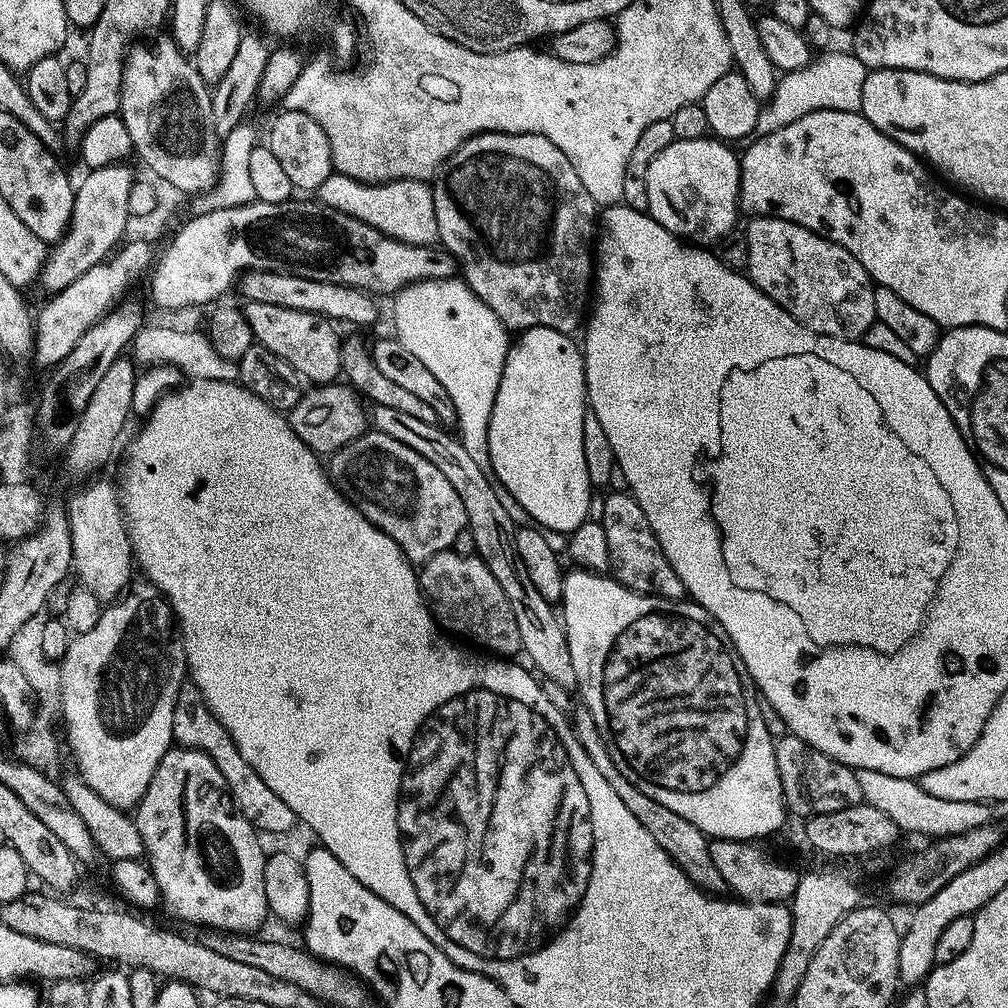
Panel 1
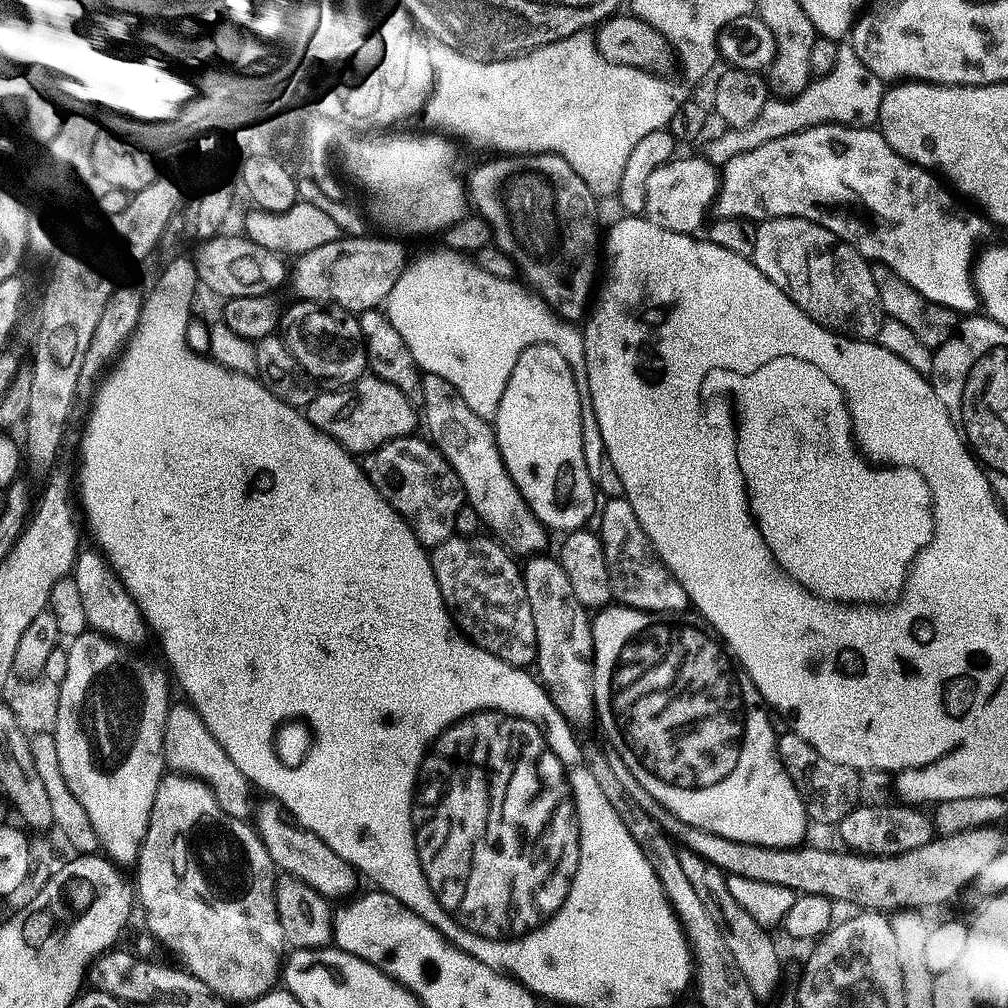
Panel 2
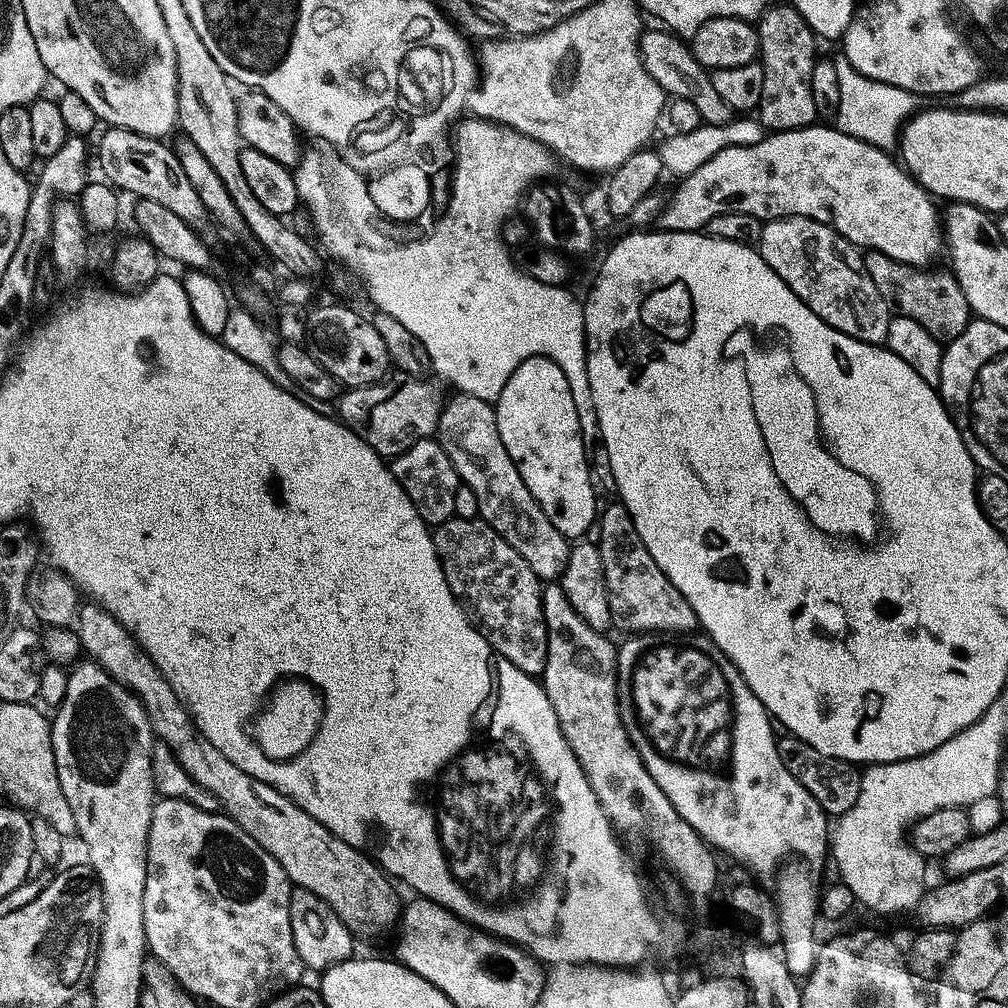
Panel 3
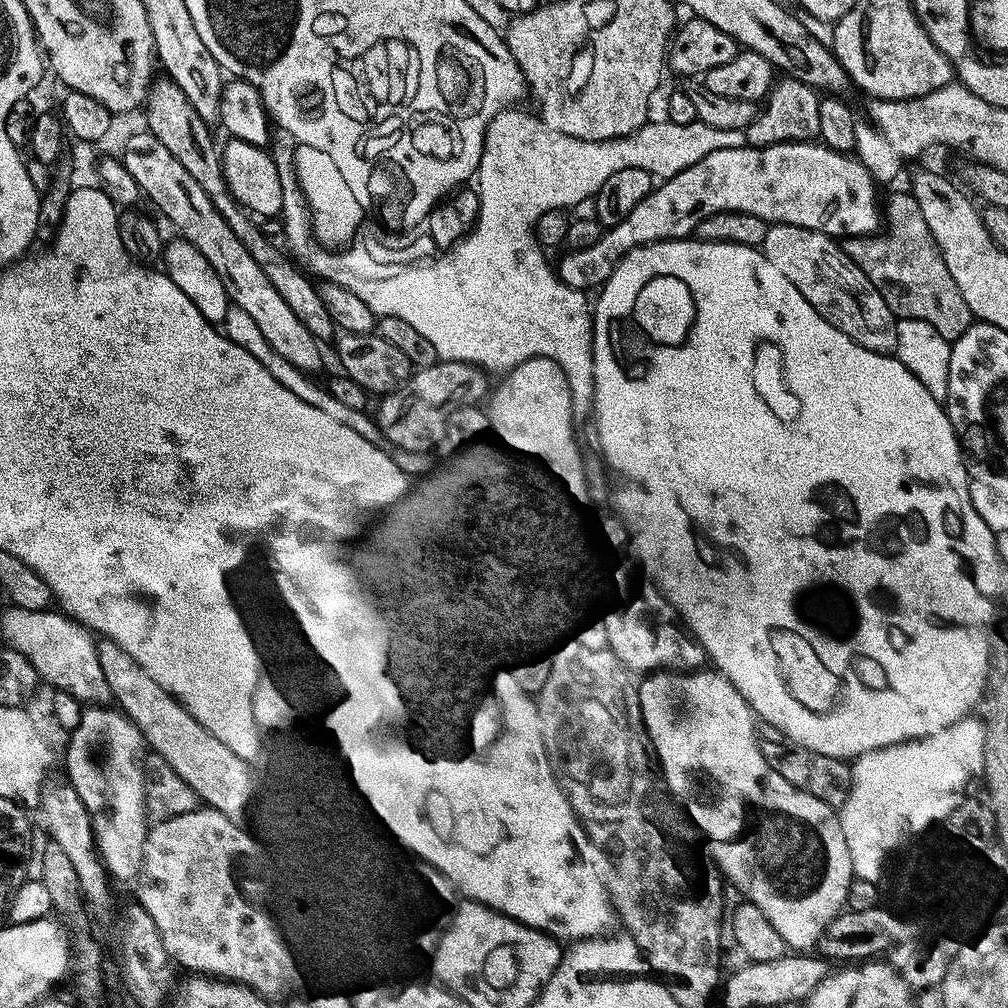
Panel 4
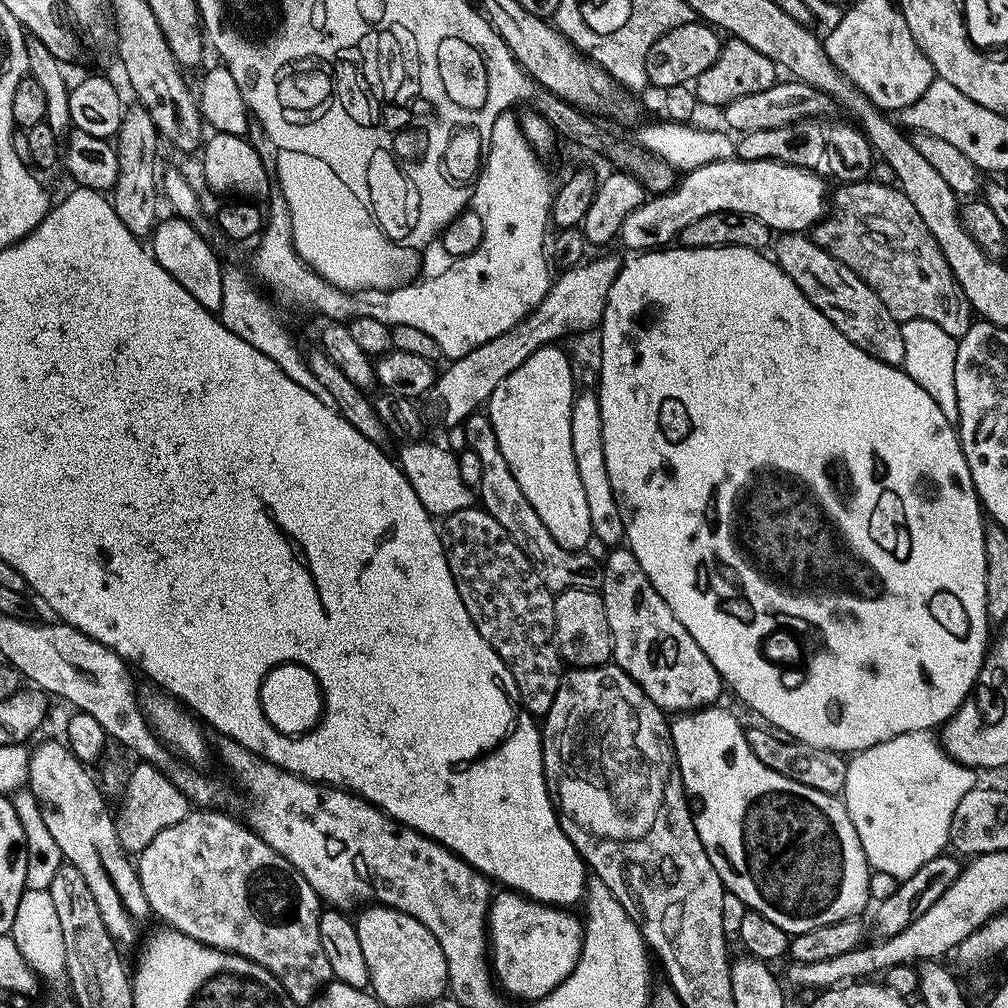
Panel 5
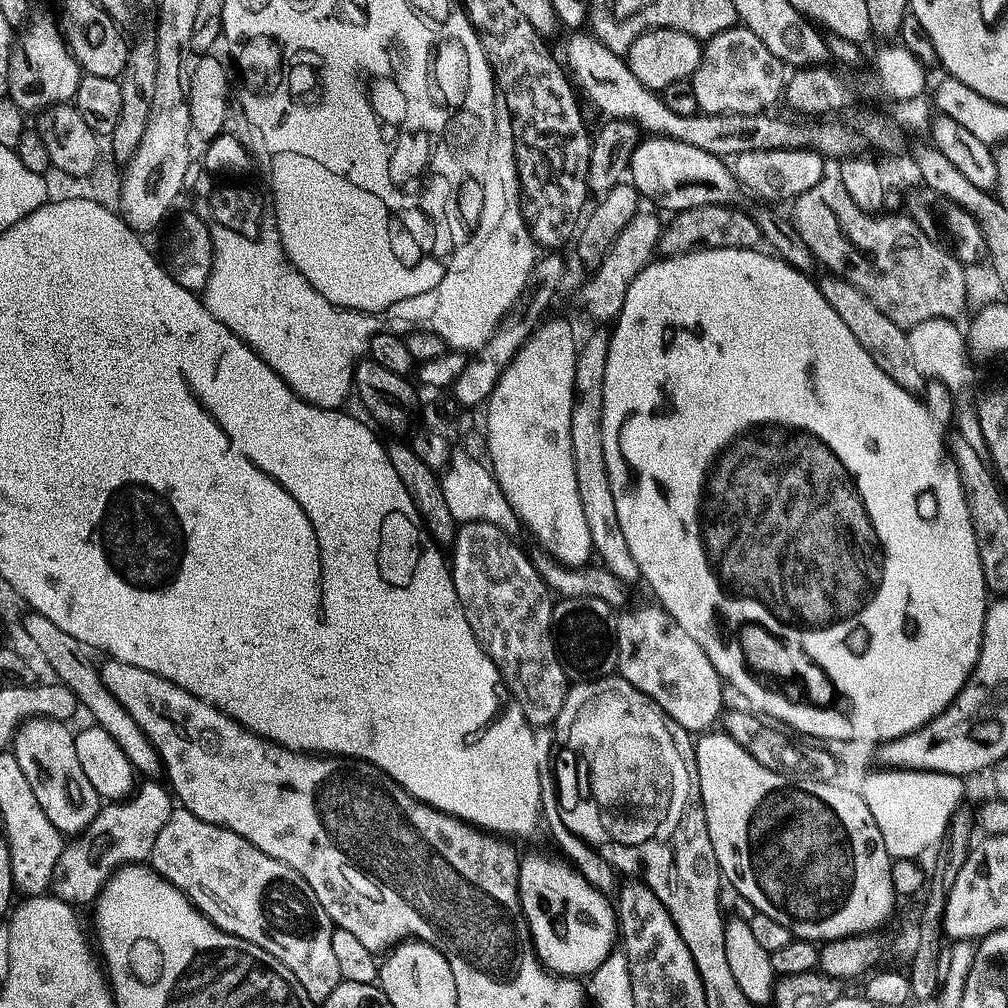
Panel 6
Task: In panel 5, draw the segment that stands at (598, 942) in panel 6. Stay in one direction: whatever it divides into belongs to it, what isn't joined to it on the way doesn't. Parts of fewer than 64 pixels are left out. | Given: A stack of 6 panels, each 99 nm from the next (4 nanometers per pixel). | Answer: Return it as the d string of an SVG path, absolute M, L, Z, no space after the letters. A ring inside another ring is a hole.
M504 890L495 897L492 911L488 914L488 930L490 933L490 963L494 969L495 979L499 987L509 997L517 996L520 1000L535 1002L544 1000L562 982L566 982L574 974L584 949L585 925L571 911L563 908L551 908L548 904L539 904L519 892Z

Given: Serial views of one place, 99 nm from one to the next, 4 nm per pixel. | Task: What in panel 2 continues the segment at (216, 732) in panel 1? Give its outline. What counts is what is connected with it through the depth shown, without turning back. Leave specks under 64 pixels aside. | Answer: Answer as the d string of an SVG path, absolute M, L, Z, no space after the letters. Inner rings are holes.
M173 703L168 710L168 721L166 722L166 734L164 735L164 763L169 773L178 776L192 776L195 780L201 780L209 784L218 798L218 804L230 818L235 820L251 821L257 811L257 801L252 801L254 789L251 782L234 766L232 756L226 754L226 750L210 734L208 724L202 722L202 718L196 713L191 703Z

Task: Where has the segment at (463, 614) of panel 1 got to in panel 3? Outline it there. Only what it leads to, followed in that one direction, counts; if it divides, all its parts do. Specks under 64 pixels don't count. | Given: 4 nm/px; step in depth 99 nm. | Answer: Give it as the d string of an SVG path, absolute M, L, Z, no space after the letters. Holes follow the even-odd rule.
M451 519L434 532L434 555L440 560L440 570L446 574L449 593L464 609L472 627L480 629L488 640L488 647L499 659L510 662L521 676L543 677L548 661L548 627L544 617L542 582L530 570L526 558L510 546L483 520Z

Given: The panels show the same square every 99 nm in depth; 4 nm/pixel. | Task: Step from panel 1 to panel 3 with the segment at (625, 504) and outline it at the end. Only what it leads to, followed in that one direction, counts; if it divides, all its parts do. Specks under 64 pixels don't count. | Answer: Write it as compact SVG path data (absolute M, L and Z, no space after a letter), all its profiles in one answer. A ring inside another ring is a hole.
M613 502L608 509L598 516L598 532L600 528L600 553L602 554L602 570L606 570L606 590L610 598L610 614L612 623L617 629L628 632L624 634L664 634L660 632L692 632L700 628L700 620L694 614L690 602L682 598L682 594L666 578L662 566L654 562L650 550L646 550L646 542L638 535L638 526L634 526L634 518L630 518L630 510L619 502Z

